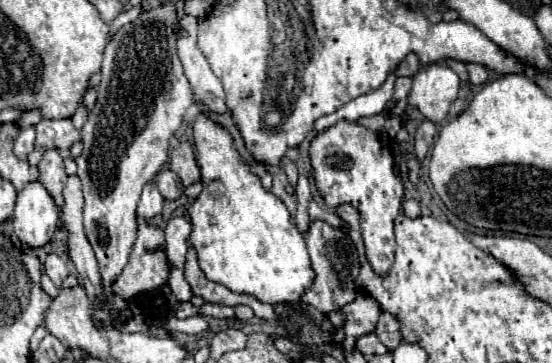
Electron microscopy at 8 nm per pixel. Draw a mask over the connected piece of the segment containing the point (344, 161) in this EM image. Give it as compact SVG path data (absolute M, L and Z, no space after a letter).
M340 121L310 141L310 165L316 189L328 207L350 203L360 213L360 229L366 259L374 273L386 277L394 263L394 219L400 215L404 187L394 171L394 155L382 147L382 141L366 127Z

